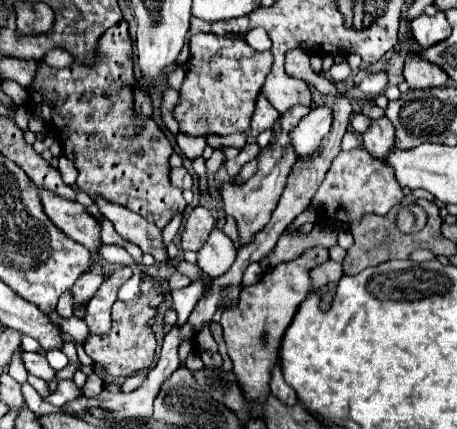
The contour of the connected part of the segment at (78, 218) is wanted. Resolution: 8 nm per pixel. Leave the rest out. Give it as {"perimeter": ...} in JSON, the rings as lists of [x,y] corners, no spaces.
{"perimeter":[[[47,189],[39,191],[39,197],[47,217],[53,221],[57,229],[61,229],[73,241],[85,245],[91,253],[97,253],[97,249],[101,247],[101,239],[99,239],[101,227],[85,211],[83,205],[79,205],[77,201],[67,201]]]}

